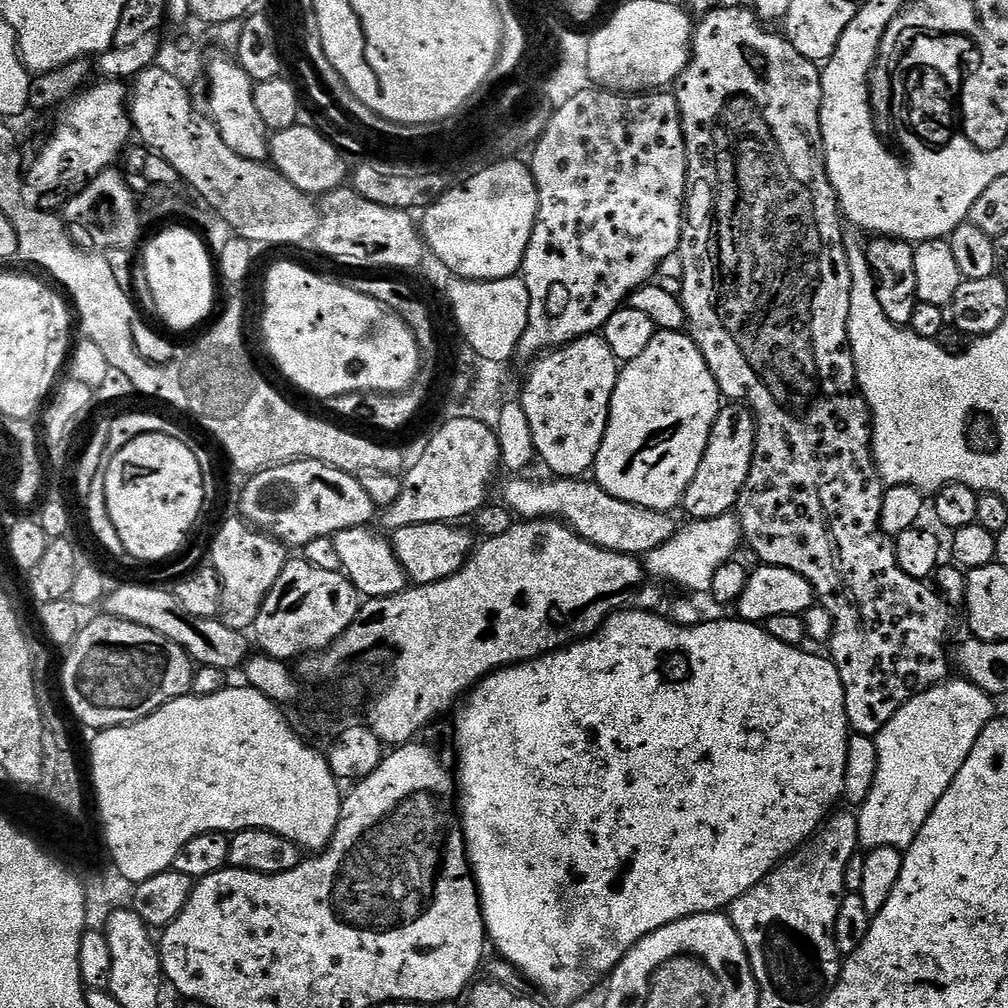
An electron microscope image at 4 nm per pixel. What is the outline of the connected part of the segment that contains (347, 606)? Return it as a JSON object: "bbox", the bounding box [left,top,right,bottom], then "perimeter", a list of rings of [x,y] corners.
{"bbox":[254,558,362,662],"perimeter":[[[303,558],[289,559],[278,582],[270,590],[254,625],[259,651],[276,660],[292,662],[295,656],[323,652],[360,613],[362,597],[343,571],[322,570]]]}

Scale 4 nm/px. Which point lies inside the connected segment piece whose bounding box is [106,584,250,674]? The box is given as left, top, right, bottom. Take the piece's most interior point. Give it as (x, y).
(212, 643)

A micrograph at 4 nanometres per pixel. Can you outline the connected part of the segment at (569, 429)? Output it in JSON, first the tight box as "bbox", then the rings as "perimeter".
{"bbox":[518,334,621,478],"perimeter":[[[593,334],[572,340],[562,348],[551,349],[531,361],[528,381],[524,393],[518,396],[519,404],[530,418],[530,428],[534,434],[536,453],[549,468],[549,473],[560,478],[580,478],[593,471],[596,456],[604,446],[604,435],[610,426],[612,395],[618,387],[621,365],[605,342],[603,335]]]}

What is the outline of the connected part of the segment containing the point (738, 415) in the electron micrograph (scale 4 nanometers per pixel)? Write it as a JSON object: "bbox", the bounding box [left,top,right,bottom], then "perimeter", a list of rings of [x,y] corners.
{"bbox":[683,403,756,521],"perimeter":[[[725,403],[716,414],[704,457],[698,466],[698,474],[694,474],[684,495],[683,511],[688,511],[693,521],[729,515],[739,505],[755,453],[756,413],[746,404]]]}

